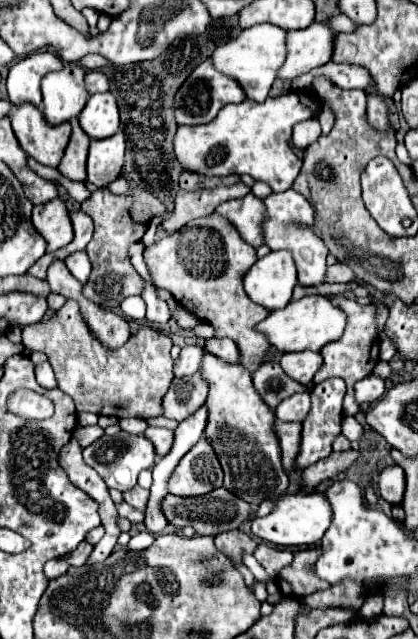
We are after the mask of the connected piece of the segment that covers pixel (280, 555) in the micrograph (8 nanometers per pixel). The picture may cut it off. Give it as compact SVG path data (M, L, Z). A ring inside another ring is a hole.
M260 544L254 552L254 558L264 566L264 570L272 578L276 578L278 572L292 562L292 552L290 550L278 550L278 548L272 548L268 544Z

